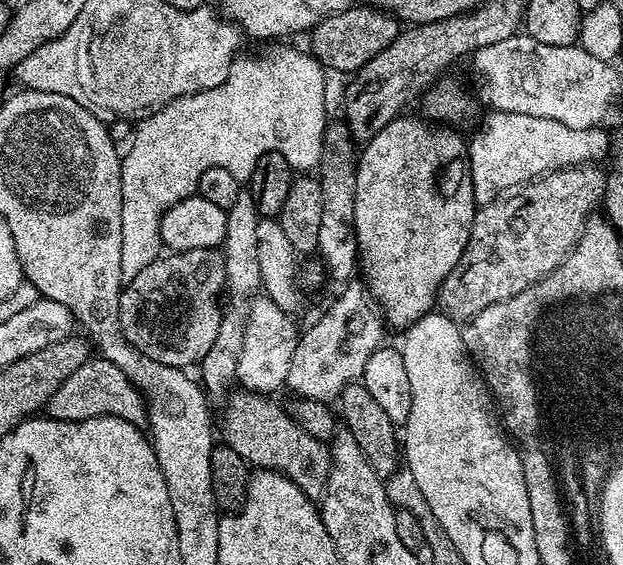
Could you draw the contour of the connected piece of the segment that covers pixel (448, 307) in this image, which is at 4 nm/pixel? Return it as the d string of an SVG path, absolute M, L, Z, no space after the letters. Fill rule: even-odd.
M597 163L574 164L571 168L557 168L548 172L529 184L521 185L509 194L503 194L490 204L483 204L474 213L472 230L466 243L464 254L460 254L460 262L452 266L448 278L442 280L438 287L436 301L440 312L455 322L471 320L484 306L492 306L496 302L504 302L542 280L576 246L586 219L595 211L594 208L603 203L606 195L606 172L598 169Z

